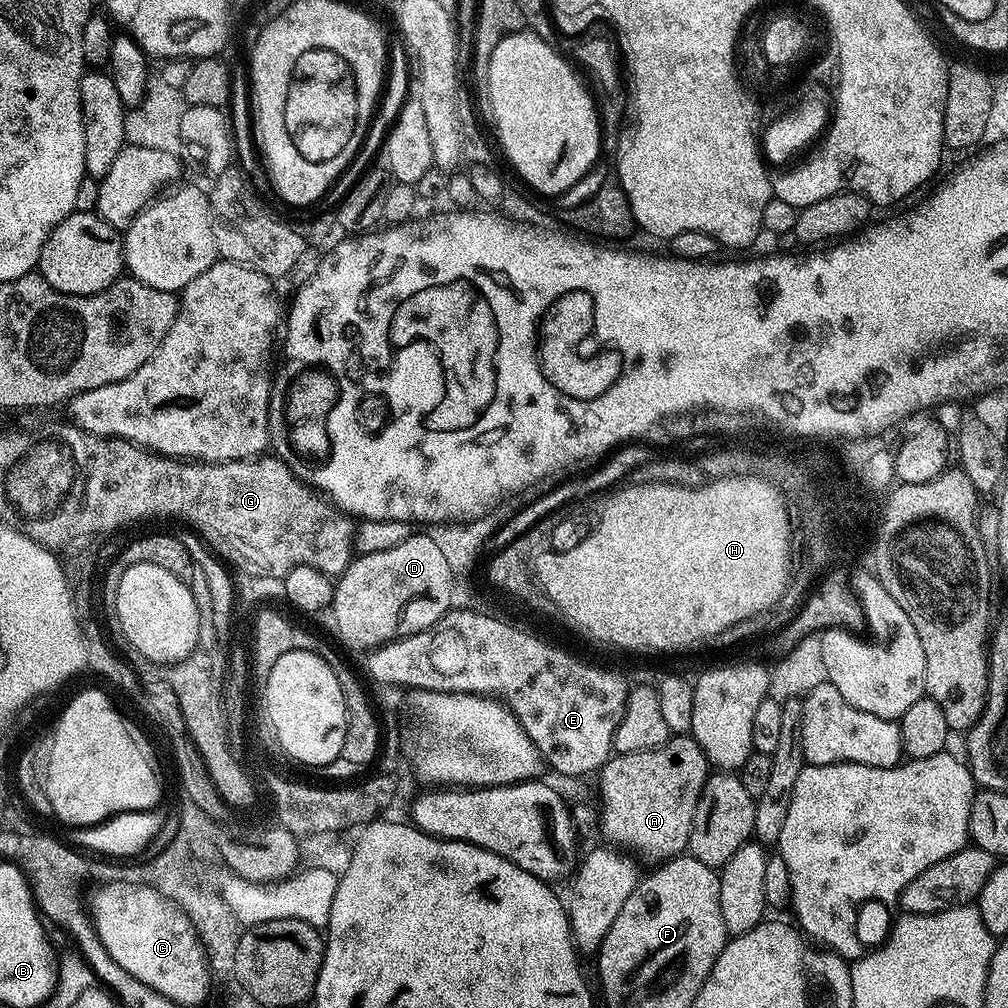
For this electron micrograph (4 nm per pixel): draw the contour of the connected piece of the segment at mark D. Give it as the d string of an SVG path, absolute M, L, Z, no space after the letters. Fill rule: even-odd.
M411 534L407 540L388 550L357 555L335 581L330 613L336 619L336 628L346 643L371 650L391 640L401 640L404 636L433 628L453 607L452 584L454 577L439 549L439 543L428 534Z

